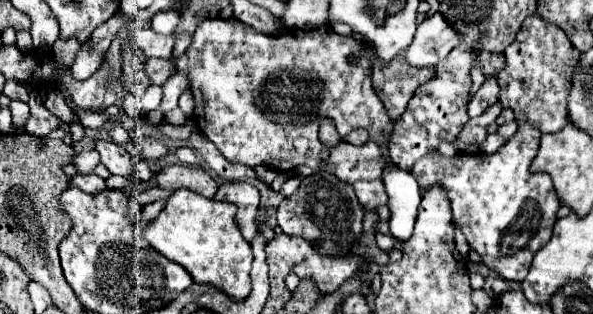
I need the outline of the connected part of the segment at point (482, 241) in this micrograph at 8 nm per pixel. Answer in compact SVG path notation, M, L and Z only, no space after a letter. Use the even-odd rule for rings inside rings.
M522 123L512 139L494 153L422 157L410 173L416 177L422 193L436 183L446 191L452 207L452 223L462 229L470 249L474 249L484 265L508 281L524 281L532 257L552 237L554 217L560 207L552 179L546 173L530 173L530 163L536 157L540 131Z

